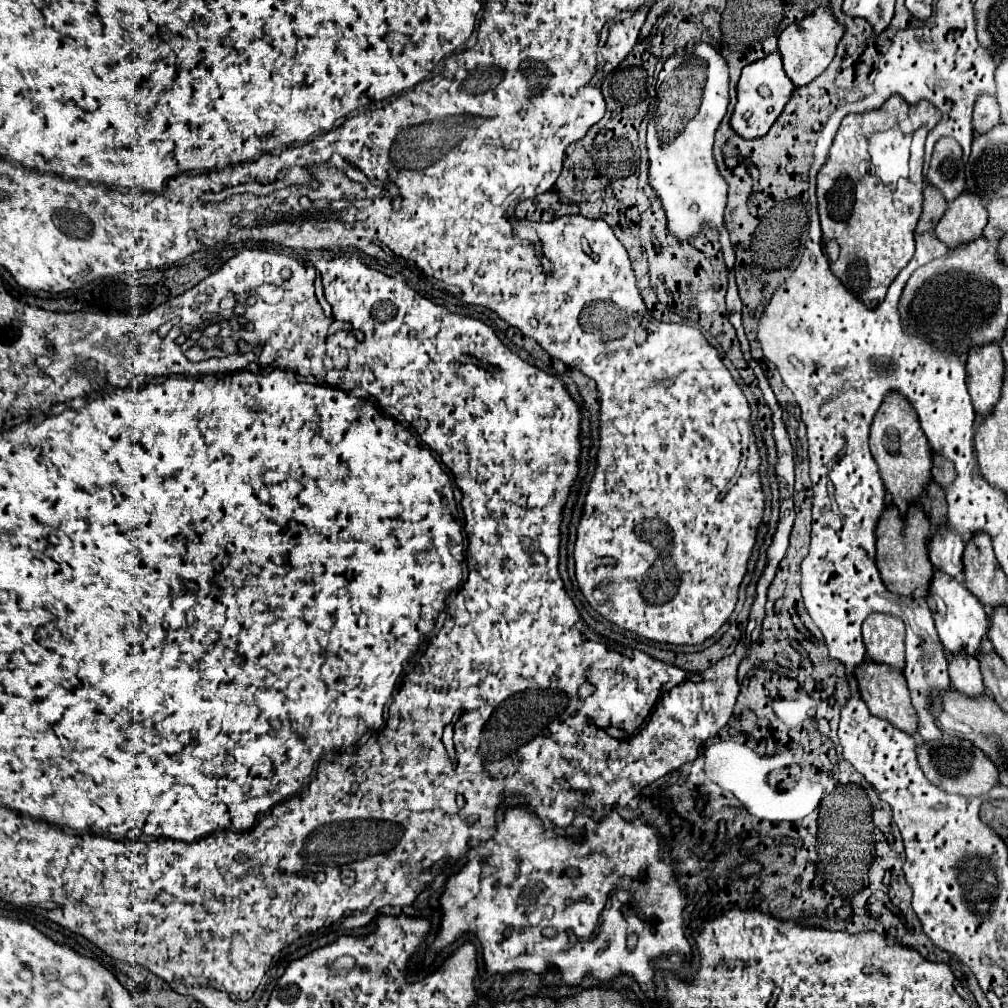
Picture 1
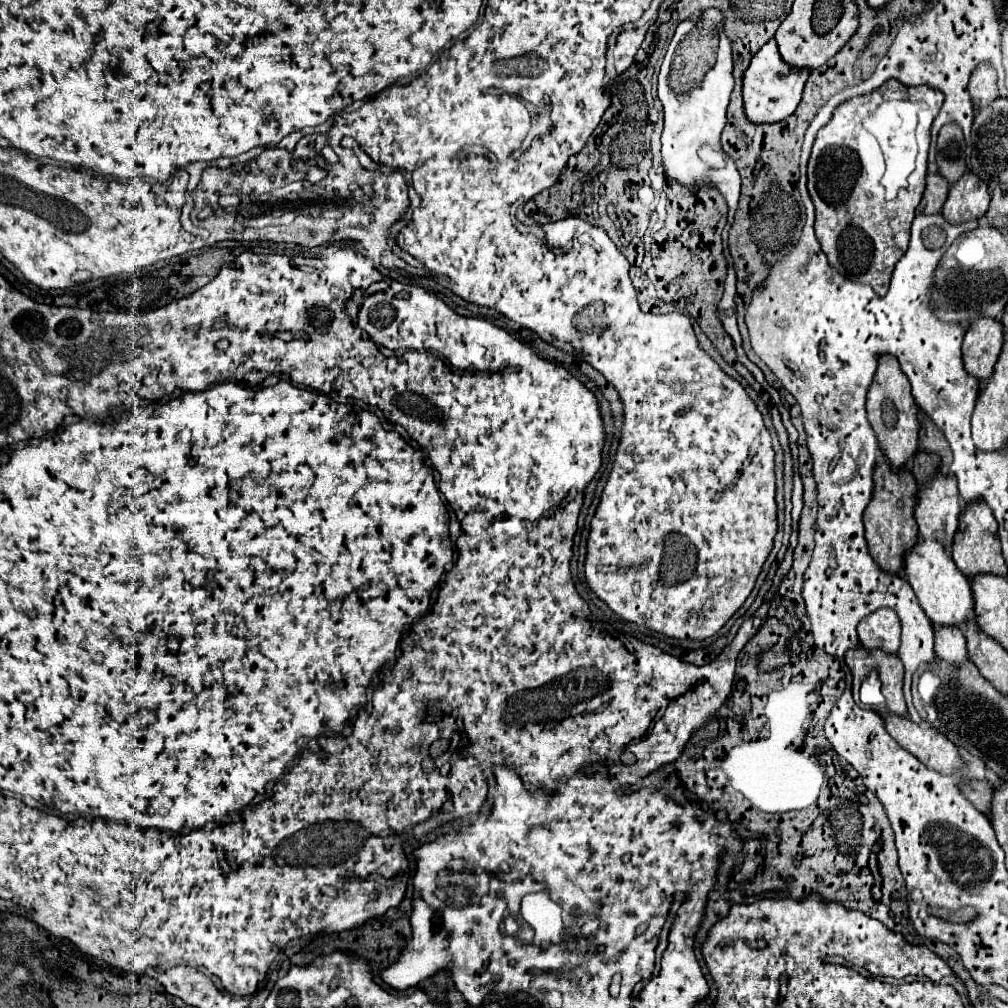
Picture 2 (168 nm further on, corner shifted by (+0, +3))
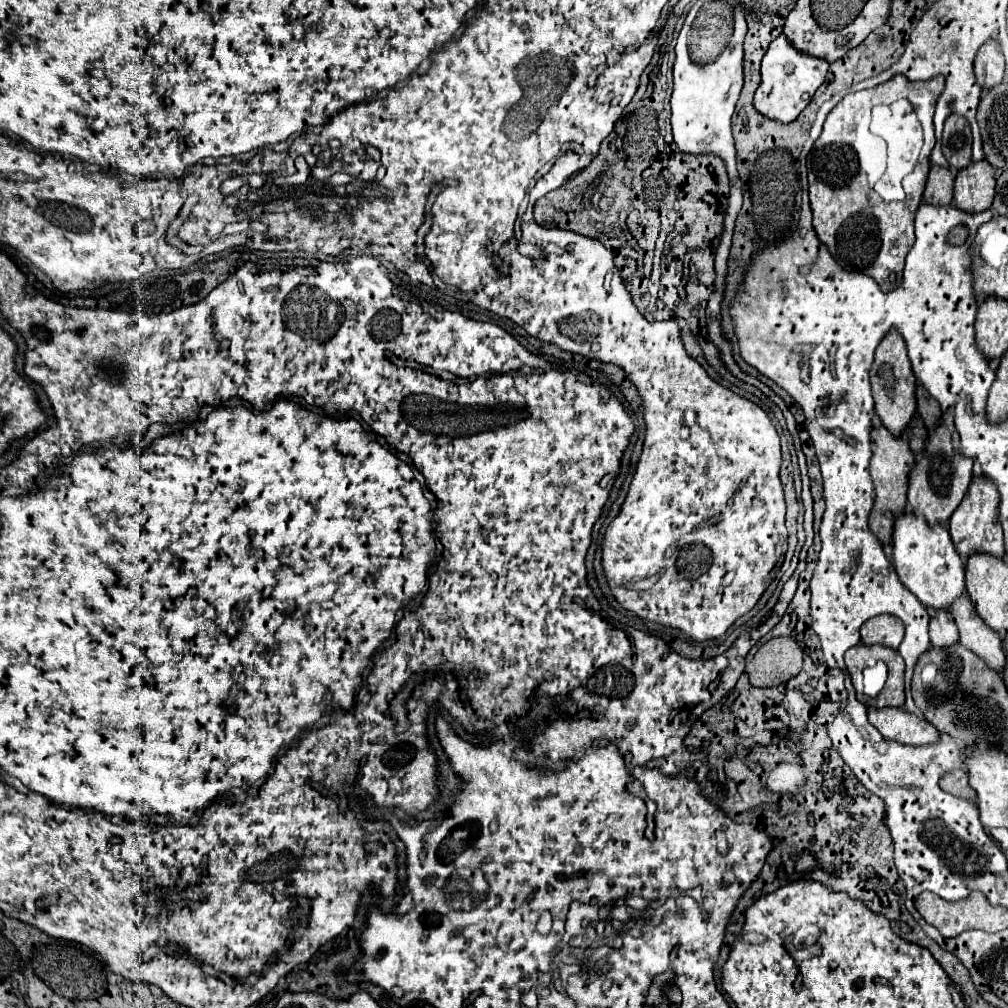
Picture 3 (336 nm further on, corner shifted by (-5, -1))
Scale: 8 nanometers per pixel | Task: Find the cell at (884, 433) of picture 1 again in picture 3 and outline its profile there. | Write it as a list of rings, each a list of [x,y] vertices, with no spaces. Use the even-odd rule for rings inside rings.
[[[896,329],[888,331],[886,337],[880,341],[878,349],[876,349],[876,357],[874,357],[874,365],[870,371],[870,381],[872,381],[872,397],[876,403],[876,413],[882,419],[884,427],[888,425],[888,429],[894,435],[902,435],[902,431],[906,429],[906,425],[910,423],[910,419],[916,413],[916,377],[912,373],[912,365],[906,353],[906,345],[904,339],[900,337],[900,333]]]

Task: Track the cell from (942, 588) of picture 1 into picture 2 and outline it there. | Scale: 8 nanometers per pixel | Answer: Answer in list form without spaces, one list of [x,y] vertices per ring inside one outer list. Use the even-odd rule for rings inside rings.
[[[919,541],[907,555],[905,555],[905,573],[909,577],[909,585],[913,587],[919,605],[931,619],[935,627],[955,625],[961,627],[975,615],[973,591],[969,579],[957,569],[953,559],[947,555],[939,541]]]

